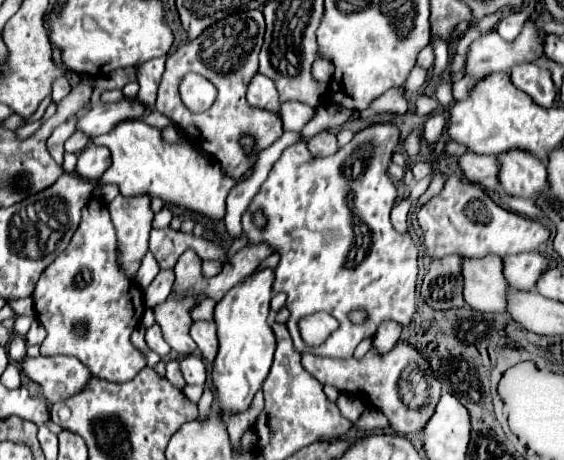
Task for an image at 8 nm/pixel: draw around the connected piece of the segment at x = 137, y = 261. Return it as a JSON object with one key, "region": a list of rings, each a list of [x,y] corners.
{"region":[[[115,197],[107,209],[111,213],[111,221],[117,229],[117,251],[121,255],[121,271],[125,275],[131,275],[133,279],[137,275],[137,269],[141,267],[141,259],[149,251],[149,231],[151,231],[151,219],[153,211],[149,207],[149,197]]]}

